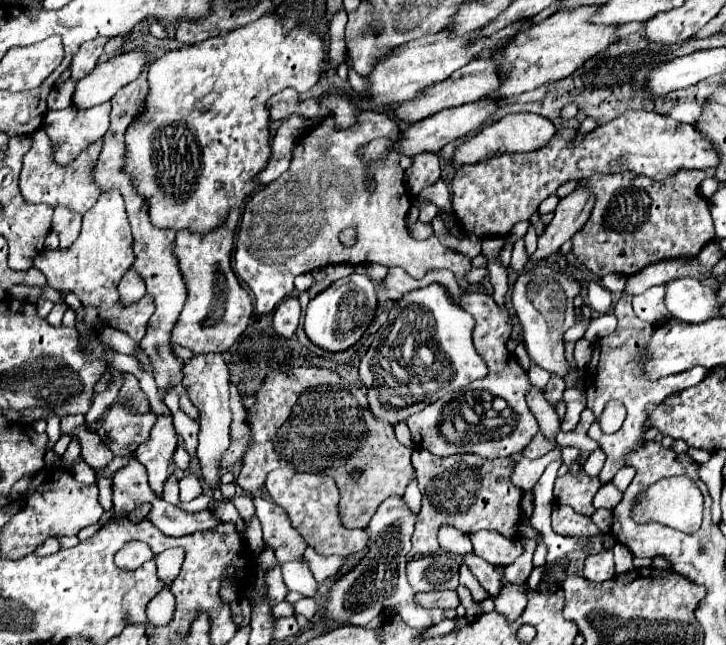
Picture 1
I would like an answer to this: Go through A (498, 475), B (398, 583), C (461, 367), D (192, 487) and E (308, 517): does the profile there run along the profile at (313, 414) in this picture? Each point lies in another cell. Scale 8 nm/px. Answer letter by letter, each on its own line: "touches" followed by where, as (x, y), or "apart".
A: touches (412, 464)
B: touches (380, 505)
C: touches (371, 410)
D: apart
E: touches (322, 474)

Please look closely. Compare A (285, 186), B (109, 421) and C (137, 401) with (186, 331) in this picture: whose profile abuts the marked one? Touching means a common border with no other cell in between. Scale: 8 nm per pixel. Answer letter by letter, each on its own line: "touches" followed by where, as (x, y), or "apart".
A: touches (237, 230)
B: apart
C: apart

